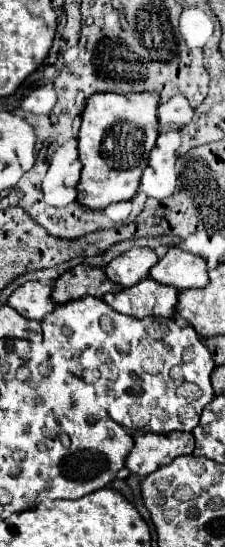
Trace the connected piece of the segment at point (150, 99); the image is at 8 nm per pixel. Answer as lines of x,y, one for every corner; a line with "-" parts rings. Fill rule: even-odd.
139,92
129,96
121,94
93,94
81,114
83,124
79,130
79,160
83,164
81,180
77,184
77,202
89,210
105,210
109,204
131,200
137,194
143,168
157,132
157,94

